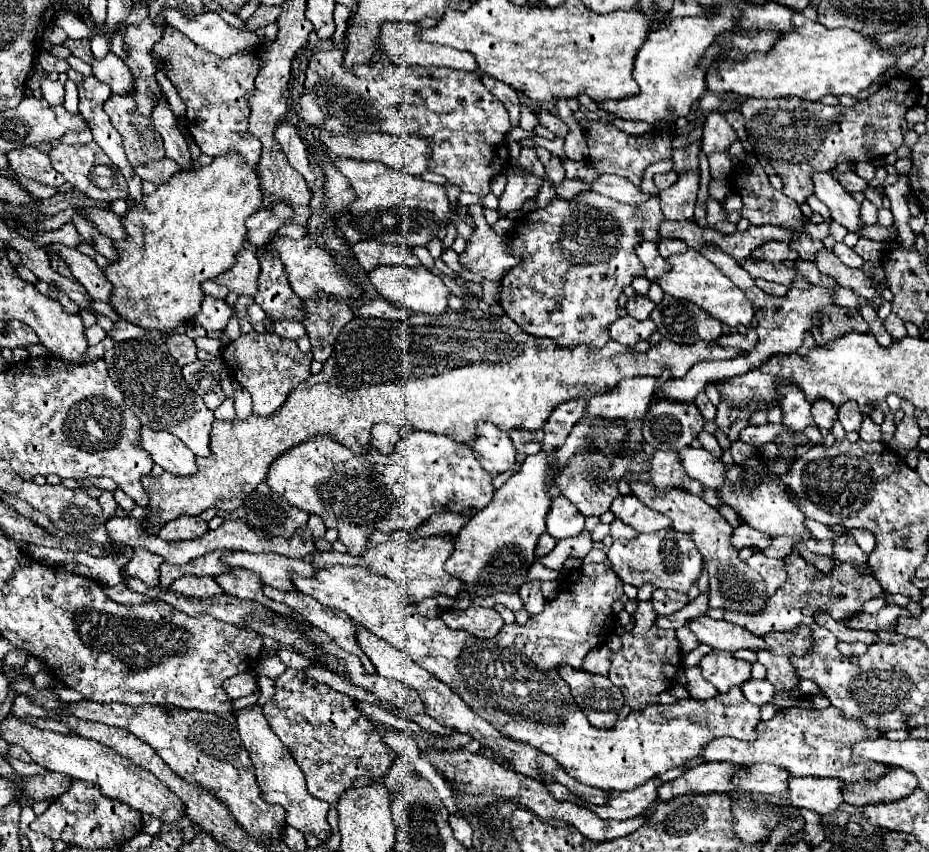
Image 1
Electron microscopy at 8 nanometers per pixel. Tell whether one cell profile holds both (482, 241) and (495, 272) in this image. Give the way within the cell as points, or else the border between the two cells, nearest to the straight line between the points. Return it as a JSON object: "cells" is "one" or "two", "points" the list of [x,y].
{"cells":"one","points":[[497,259]]}

